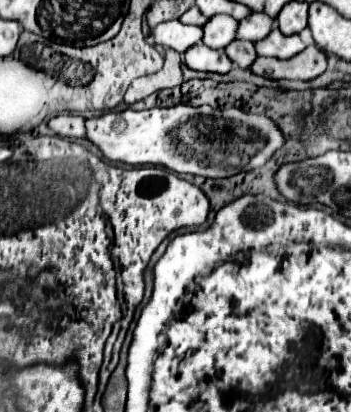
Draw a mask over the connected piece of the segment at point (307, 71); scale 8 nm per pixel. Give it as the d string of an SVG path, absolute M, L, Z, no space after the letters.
M310 45L306 51L298 53L294 59L278 61L270 57L258 57L258 63L254 63L252 71L256 75L268 77L268 79L300 79L310 81L320 77L328 67L326 55L316 47Z

